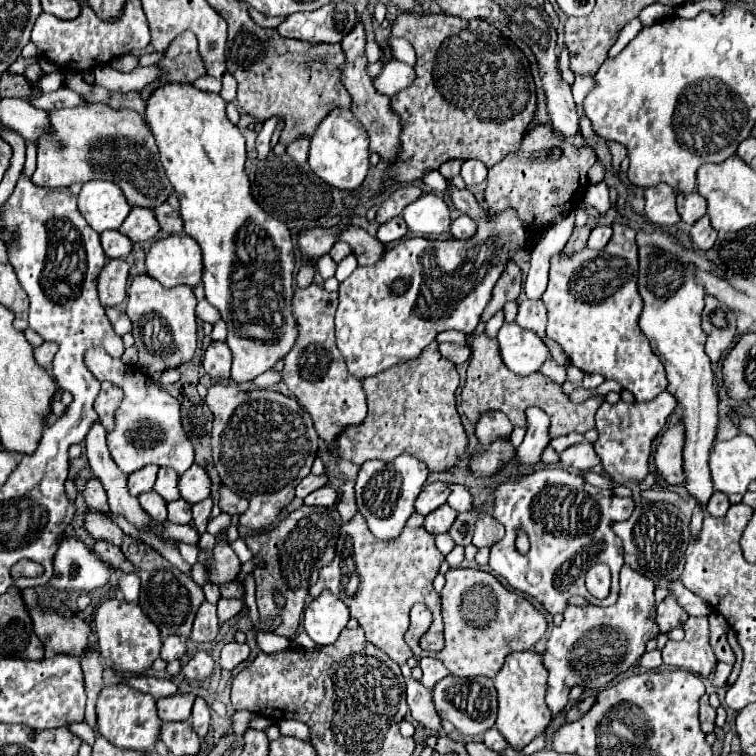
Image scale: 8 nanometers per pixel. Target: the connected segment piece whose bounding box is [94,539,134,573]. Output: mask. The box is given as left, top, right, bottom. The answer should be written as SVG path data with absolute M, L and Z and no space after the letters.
M96 539L96 541L94 541L94 551L98 551L98 555L100 555L106 563L110 563L112 567L116 567L116 569L120 569L120 571L126 571L126 573L134 571L134 565L132 565L132 563L122 555L122 551L120 551L116 545L112 545L110 541Z

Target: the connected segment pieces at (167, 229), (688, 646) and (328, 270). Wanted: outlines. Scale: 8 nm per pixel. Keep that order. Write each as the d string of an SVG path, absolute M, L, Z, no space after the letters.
M162 205L162 207L156 207L154 209L154 215L158 219L158 225L160 225L160 231L164 235L176 235L184 229L184 223L182 223L182 217L180 213L176 213L172 207L168 205Z
M688 617L684 623L686 637L682 641L668 641L662 649L662 659L670 667L692 671L708 677L716 669L716 655L708 643L708 617Z
M322 255L322 257L320 257L320 261L318 261L318 271L320 271L320 275L322 275L324 279L334 277L336 263L332 261L332 257L330 257L330 255Z

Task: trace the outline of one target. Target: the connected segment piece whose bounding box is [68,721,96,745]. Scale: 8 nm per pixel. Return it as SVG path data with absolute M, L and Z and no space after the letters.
M82 721L82 723L70 723L70 725L68 725L68 729L70 729L70 731L74 731L74 735L78 735L80 739L86 739L86 743L90 743L90 745L94 743L96 733L94 733L94 731L84 723L84 721Z

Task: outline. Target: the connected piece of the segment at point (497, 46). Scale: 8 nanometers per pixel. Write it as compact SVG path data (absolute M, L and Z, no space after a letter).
M402 13L392 23L392 37L402 37L414 47L416 79L392 97L392 107L402 117L402 135L398 161L388 167L390 177L396 181L416 181L450 159L478 159L486 167L492 167L502 157L522 149L528 125L536 117L536 85L530 73L530 61L510 37L504 37L484 19L462 21L444 13Z

